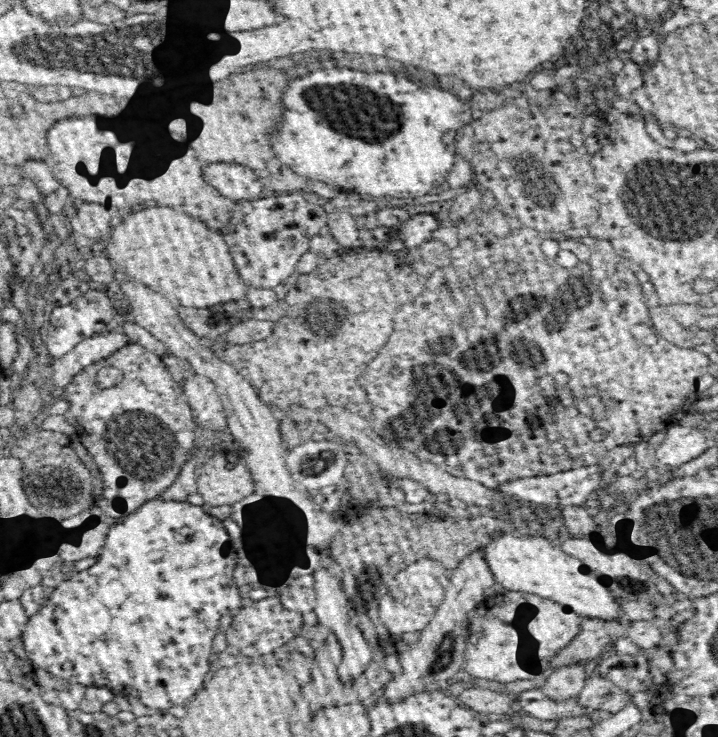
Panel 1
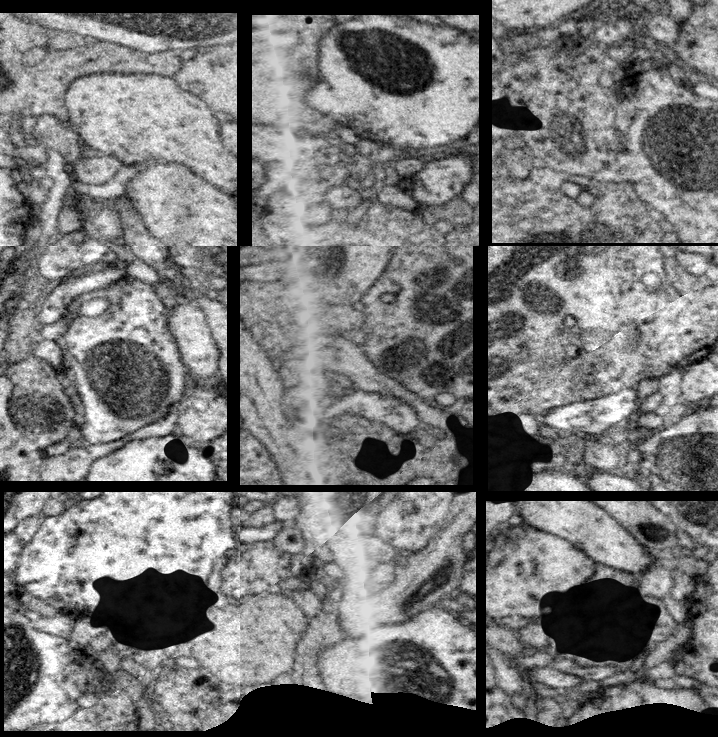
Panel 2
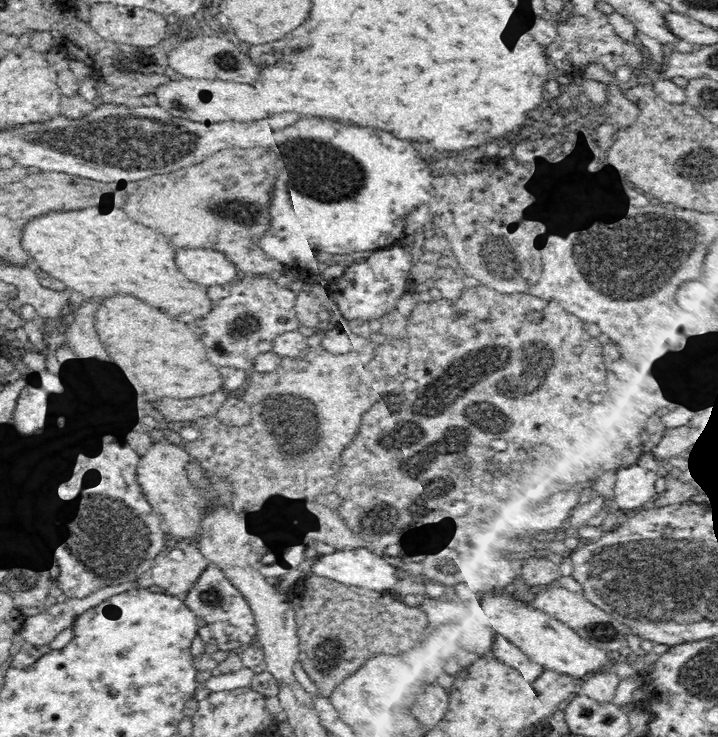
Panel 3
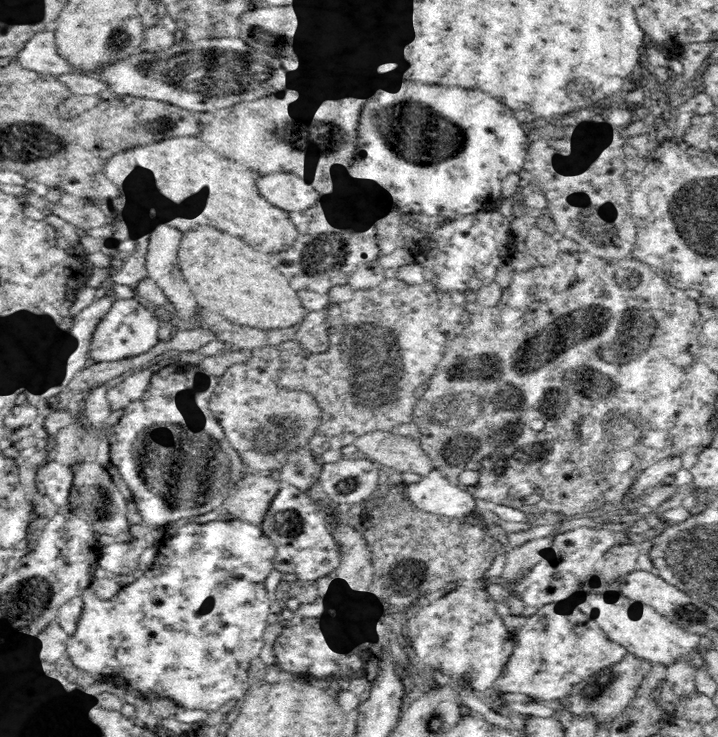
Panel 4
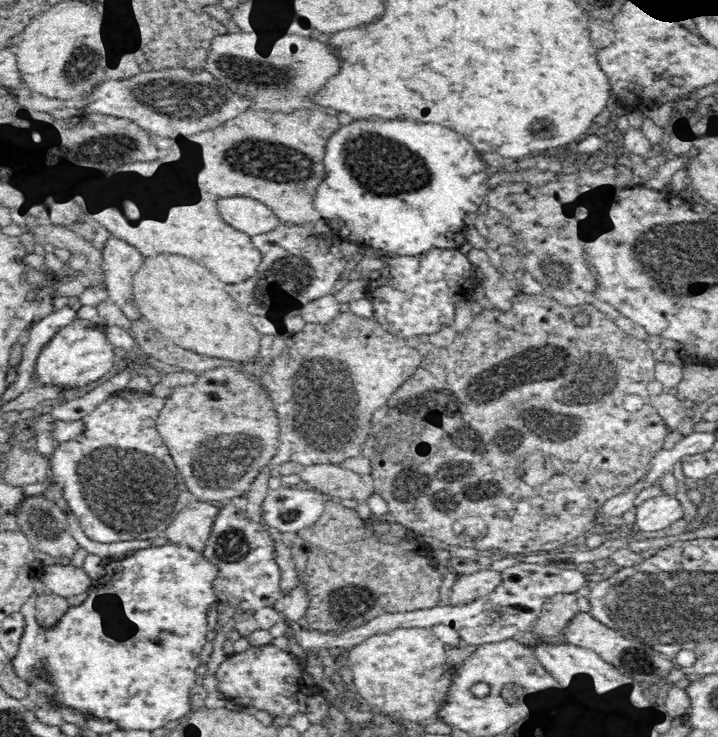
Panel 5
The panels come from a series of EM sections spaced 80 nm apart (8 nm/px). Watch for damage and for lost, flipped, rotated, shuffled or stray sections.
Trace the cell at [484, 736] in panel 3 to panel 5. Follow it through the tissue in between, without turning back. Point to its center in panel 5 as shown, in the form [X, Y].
[518, 685]

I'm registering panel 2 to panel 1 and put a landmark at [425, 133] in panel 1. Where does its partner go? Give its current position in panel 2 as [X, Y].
[449, 84]

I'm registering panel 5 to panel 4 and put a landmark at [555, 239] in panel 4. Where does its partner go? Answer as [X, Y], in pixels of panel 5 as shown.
[509, 276]

